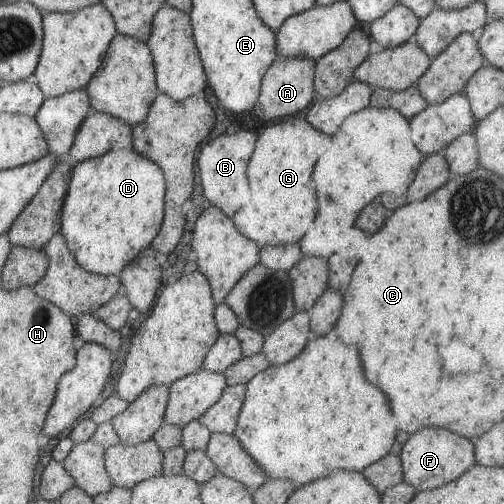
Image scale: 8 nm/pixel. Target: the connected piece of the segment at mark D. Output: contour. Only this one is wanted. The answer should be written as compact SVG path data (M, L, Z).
M90 111L76 143L69 152L73 163L73 174L69 192L63 207L64 221L62 232L68 240L71 252L87 272L96 275L116 275L131 260L137 258L138 252L150 244L159 232L164 215L164 194L166 182L158 164L135 152L133 148L133 128L119 117Z

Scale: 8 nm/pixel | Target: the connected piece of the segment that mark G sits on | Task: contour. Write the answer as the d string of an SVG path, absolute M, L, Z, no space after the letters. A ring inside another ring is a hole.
M299 116L265 126L255 141L246 166L250 200L230 218L237 232L255 242L259 248L297 244L303 232L311 228L311 220L315 220L315 186L311 184L311 176L315 176L315 160L319 160L319 152L323 152L327 144L331 144L331 135L323 134Z

